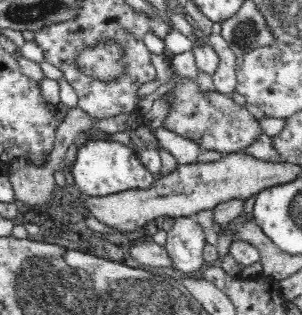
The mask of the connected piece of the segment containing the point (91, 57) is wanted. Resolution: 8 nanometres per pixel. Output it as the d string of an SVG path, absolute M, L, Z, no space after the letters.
M115 42L99 43L94 48L80 50L76 65L82 73L102 81L120 78L125 73L123 54Z

